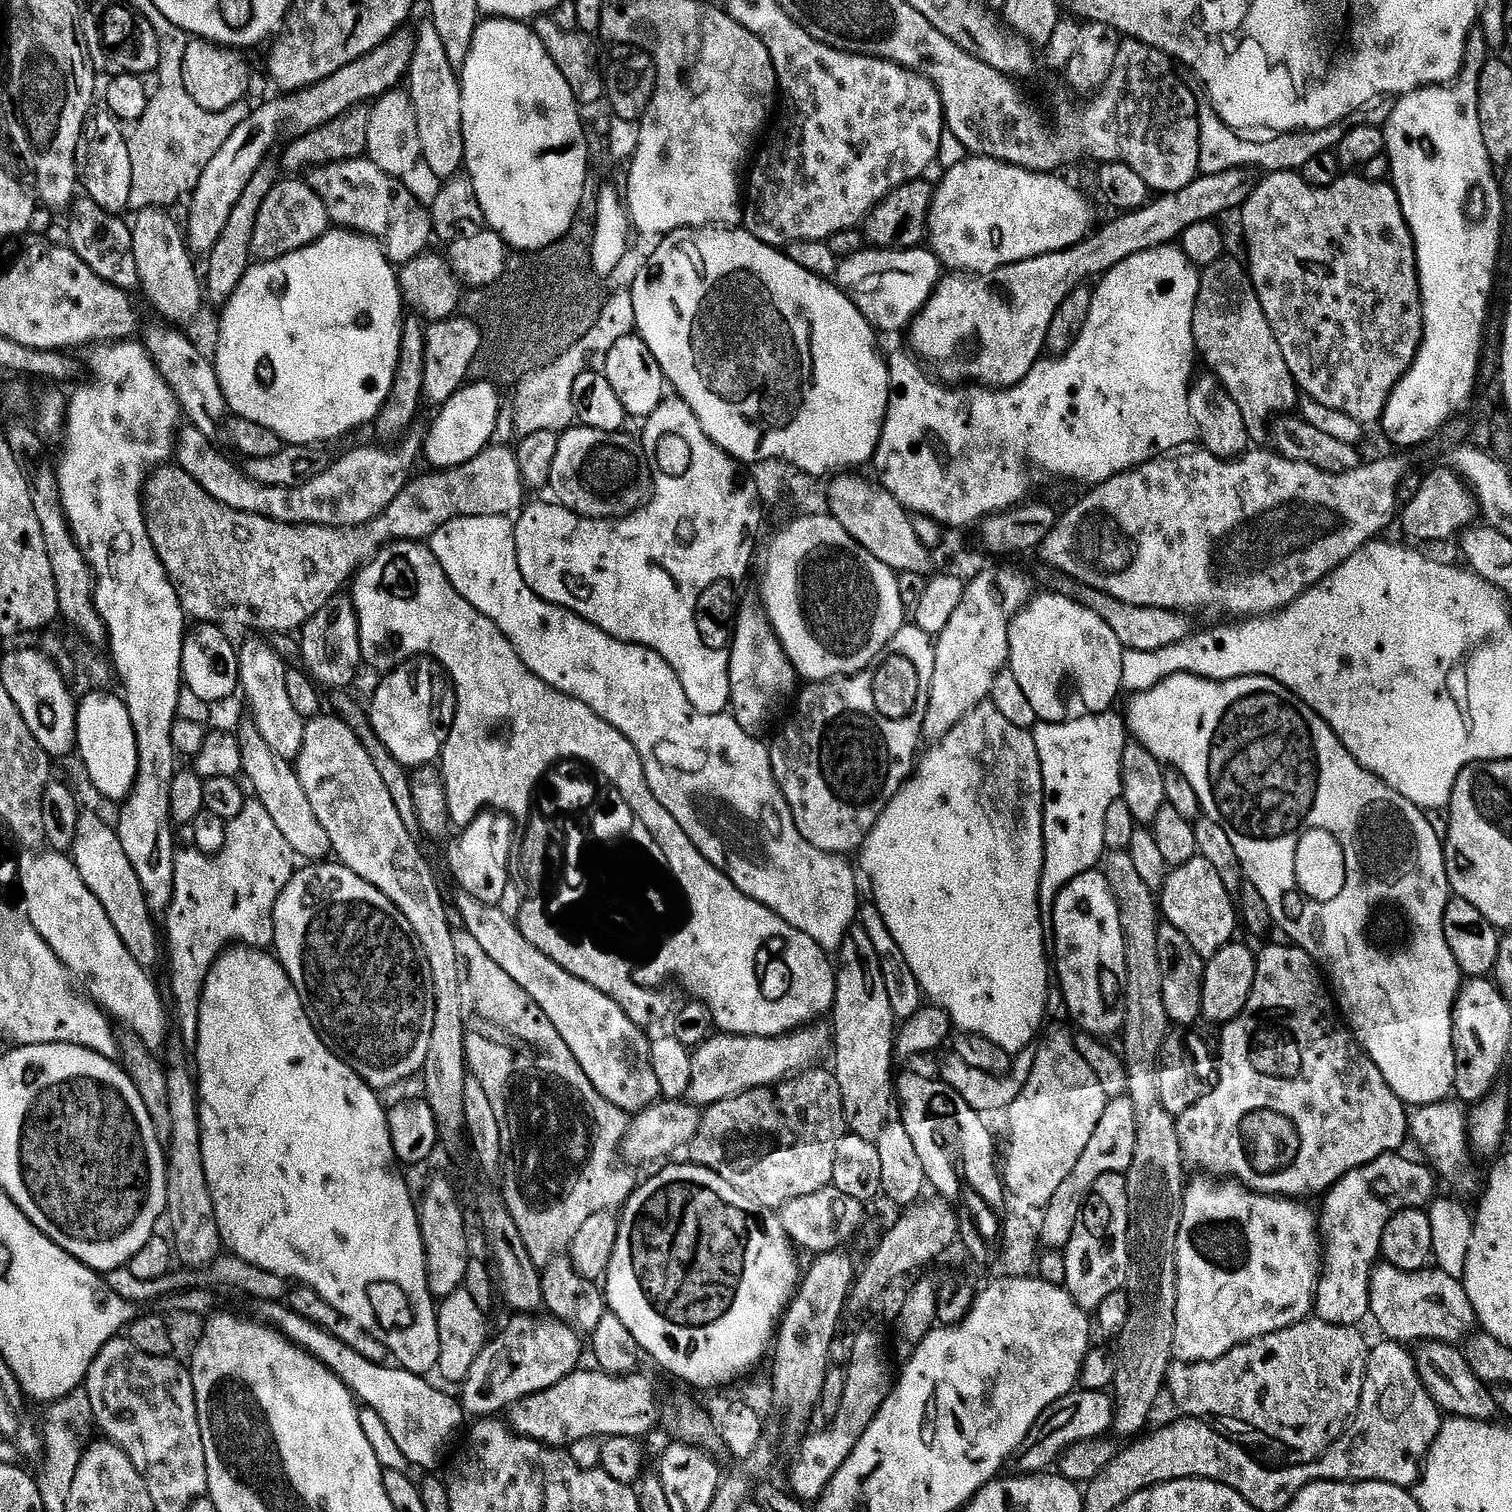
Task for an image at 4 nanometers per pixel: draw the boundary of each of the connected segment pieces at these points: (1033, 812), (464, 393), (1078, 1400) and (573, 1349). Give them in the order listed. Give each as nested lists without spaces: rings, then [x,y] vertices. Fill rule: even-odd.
[[[980,708],[980,712],[969,709],[966,717],[968,724],[960,724],[956,732],[945,739],[936,752],[931,753],[929,760],[932,761],[916,780],[920,788],[916,788],[912,796],[904,796],[904,800],[900,800],[900,808],[888,816],[888,824],[880,828],[876,844],[872,844],[872,868],[876,868],[876,884],[880,884],[883,916],[888,916],[888,922],[883,927],[888,936],[896,932],[891,943],[909,970],[915,974],[923,995],[927,999],[929,996],[930,1004],[946,1014],[956,1036],[977,1036],[1000,1052],[1016,1054],[1024,1047],[1025,1051],[1033,1043],[1032,1031],[1040,1020],[1040,1007],[1044,1004],[1044,983],[1050,980],[1044,951],[1045,913],[1040,909],[1040,876],[1043,874],[1045,853],[1041,763],[1029,729],[1019,728],[1008,720],[996,720],[996,716],[988,716],[984,708]]]
[[[476,382],[473,385],[472,391],[462,388],[441,403],[442,416],[460,416],[460,420],[448,420],[448,424],[440,420],[440,424],[431,426],[423,447],[425,463],[429,467],[436,470],[456,467],[476,457],[485,445],[491,443],[502,404],[500,406],[496,400],[483,398],[488,392],[487,383]],[[468,408],[472,408],[472,412],[468,412]],[[468,416],[472,416],[472,420],[468,420]]]
[[[1073,1390],[1057,1397],[1052,1406],[1054,1412],[1048,1418],[1039,1422],[1038,1426],[1029,1429],[1017,1447],[1018,1472],[1022,1474],[1038,1474],[1051,1469],[1062,1453],[1072,1445],[1084,1440],[1107,1435],[1113,1427],[1115,1410],[1114,1400],[1096,1390]]]
[[[516,1314],[512,1317],[514,1318],[507,1322],[497,1337],[495,1335],[488,1340],[469,1368],[466,1379],[461,1383],[462,1402],[460,1401],[460,1406],[463,1411],[465,1409],[470,1415],[476,1416],[472,1418],[489,1417],[501,1405],[514,1399],[520,1399],[522,1395],[548,1387],[561,1376],[577,1371],[583,1354],[585,1357],[585,1341],[583,1344],[581,1333],[570,1327],[567,1321],[555,1316],[540,1318],[532,1314]]]

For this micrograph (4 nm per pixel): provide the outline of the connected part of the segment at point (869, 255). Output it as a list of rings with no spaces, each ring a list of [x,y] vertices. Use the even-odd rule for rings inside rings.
[[[870,246],[848,258],[842,258],[837,268],[836,279],[853,295],[861,311],[869,316],[885,333],[902,331],[911,323],[929,300],[929,294],[936,288],[942,277],[940,259],[927,247],[901,248]],[[924,287],[925,292],[918,289]]]

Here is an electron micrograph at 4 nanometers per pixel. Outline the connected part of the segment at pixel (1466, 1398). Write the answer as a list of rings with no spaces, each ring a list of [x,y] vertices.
[[[1425,1341],[1417,1347],[1414,1357],[1421,1382],[1443,1413],[1485,1421],[1493,1421],[1499,1415],[1493,1391],[1473,1374],[1461,1349],[1451,1343]]]

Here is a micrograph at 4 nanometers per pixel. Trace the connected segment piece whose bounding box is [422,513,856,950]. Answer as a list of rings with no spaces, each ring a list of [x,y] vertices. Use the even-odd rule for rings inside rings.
[[[478,513],[448,515],[447,519],[440,520],[439,524],[431,528],[431,531],[422,539],[422,543],[424,549],[434,558],[434,562],[438,562],[446,582],[450,582],[450,586],[456,591],[458,598],[462,598],[462,602],[466,602],[475,612],[482,614],[482,618],[486,618],[486,622],[493,624],[498,630],[498,634],[502,634],[502,638],[506,638],[510,650],[514,650],[520,665],[532,675],[532,679],[537,684],[541,684],[547,692],[554,693],[558,698],[582,706],[582,710],[594,714],[602,722],[609,724],[618,734],[622,734],[622,738],[626,738],[626,742],[634,750],[640,763],[640,776],[646,778],[646,790],[650,790],[650,794],[671,814],[674,822],[678,822],[678,826],[682,826],[682,830],[686,830],[686,838],[690,838],[690,842],[694,842],[694,846],[723,876],[730,878],[730,882],[734,882],[734,886],[738,886],[738,890],[742,890],[742,894],[762,902],[762,906],[774,910],[774,914],[778,914],[782,918],[786,918],[786,922],[798,926],[798,930],[802,930],[807,936],[814,938],[814,942],[820,948],[835,949],[842,924],[854,912],[852,895],[856,892],[856,884],[852,881],[853,865],[848,865],[844,861],[847,859],[843,855],[829,854],[808,844],[793,827],[789,810],[785,802],[778,798],[768,777],[763,743],[753,733],[739,728],[731,715],[702,713],[698,709],[682,706],[680,684],[676,680],[671,666],[662,658],[662,654],[656,651],[656,648],[649,647],[646,643],[637,643],[637,640],[624,640],[615,632],[608,631],[604,625],[596,624],[596,621],[589,621],[588,617],[574,612],[570,606],[565,606],[562,602],[550,602],[550,598],[542,598],[542,594],[537,594],[536,589],[530,587],[530,582],[526,582],[524,575],[519,572],[518,554],[515,552],[515,524],[516,521],[511,515],[483,516]]]

